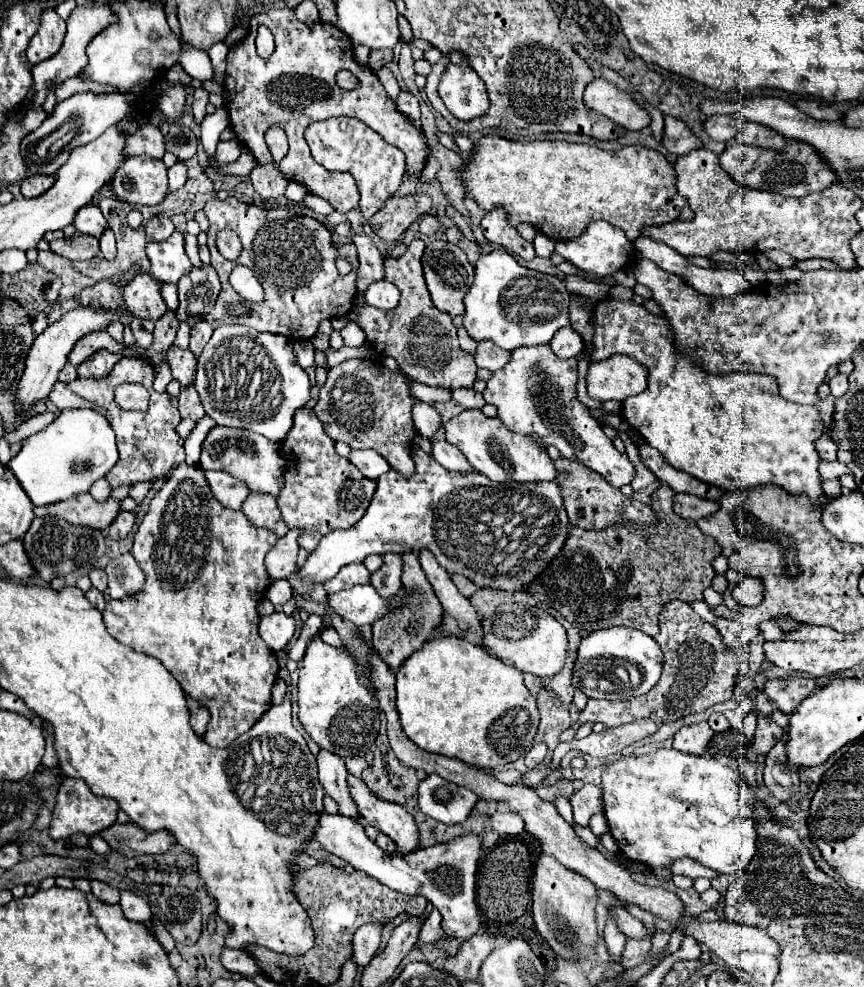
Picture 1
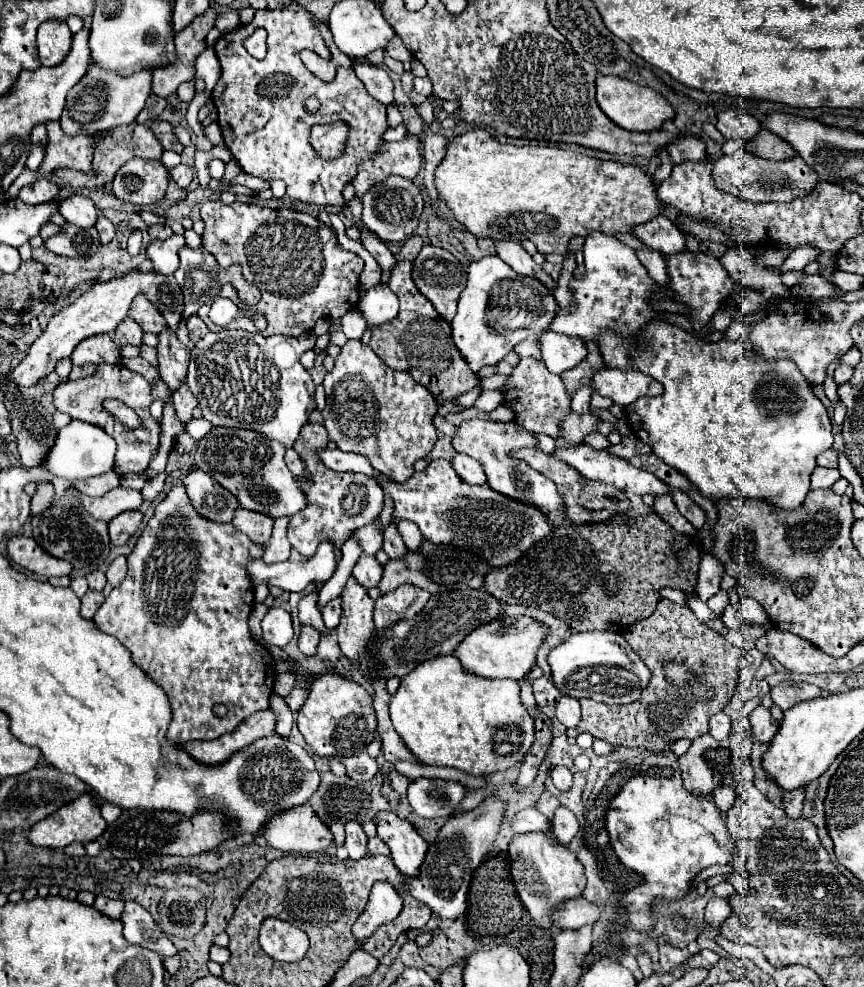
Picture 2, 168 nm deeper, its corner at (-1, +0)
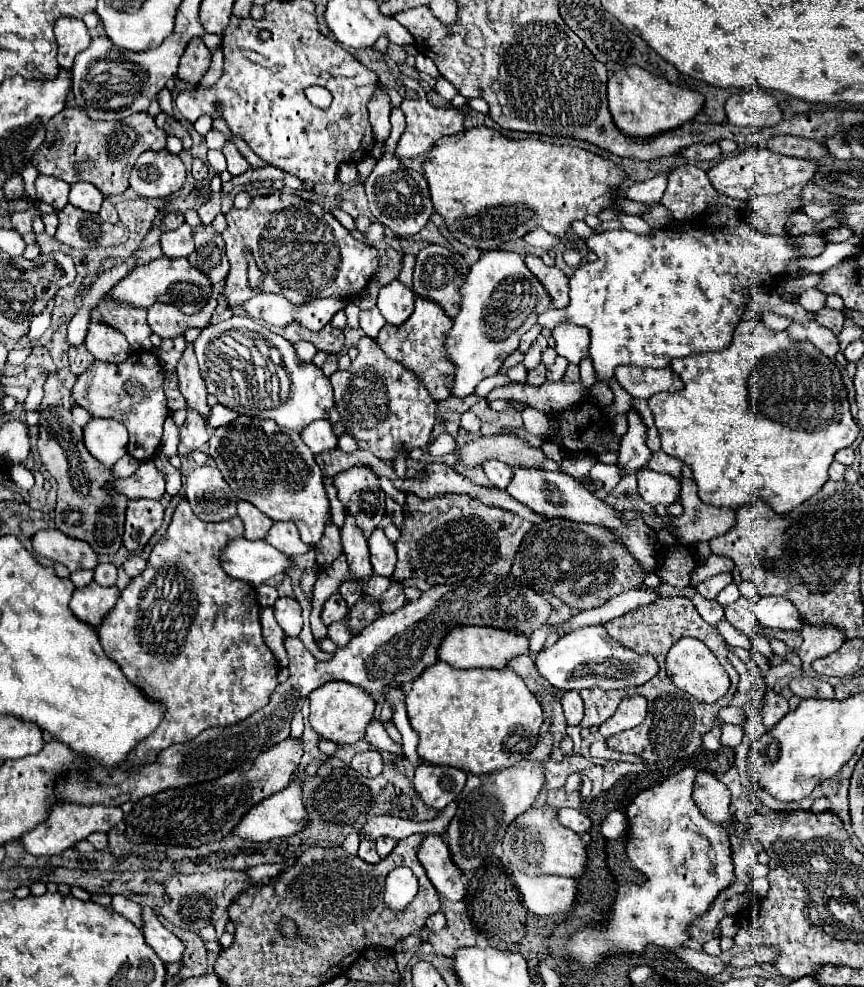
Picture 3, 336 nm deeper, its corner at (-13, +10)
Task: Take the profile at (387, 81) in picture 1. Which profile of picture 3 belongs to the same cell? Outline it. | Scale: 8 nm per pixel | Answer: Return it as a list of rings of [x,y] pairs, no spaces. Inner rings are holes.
[[[392,108],[390,122],[392,122],[392,132],[390,132],[388,140],[384,142],[386,152],[376,162],[370,176],[366,178],[364,188],[366,188],[368,202],[370,202],[370,210],[378,218],[378,222],[388,226],[396,236],[414,236],[426,226],[434,208],[432,208],[432,200],[430,200],[430,194],[428,194],[426,178],[416,170],[404,170],[404,166],[392,154],[394,144],[398,144],[398,138],[402,136],[402,130],[406,126],[406,120],[404,120],[404,114],[402,114],[400,108]]]

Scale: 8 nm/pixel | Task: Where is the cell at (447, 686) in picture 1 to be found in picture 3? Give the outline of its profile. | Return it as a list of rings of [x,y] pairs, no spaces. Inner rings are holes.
[[[436,662],[422,672],[422,676],[414,682],[410,694],[406,696],[406,710],[410,726],[418,732],[416,752],[424,762],[436,766],[454,766],[476,776],[518,764],[526,754],[536,748],[540,736],[538,730],[544,720],[540,702],[526,688],[524,680],[512,670],[506,668],[504,674],[494,674],[494,670],[490,668],[456,670],[446,662]]]

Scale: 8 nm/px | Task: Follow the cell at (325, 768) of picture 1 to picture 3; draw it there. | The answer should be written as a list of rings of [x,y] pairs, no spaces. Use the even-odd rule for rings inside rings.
[[[362,840],[360,842],[360,848],[358,848],[358,858],[362,858],[364,862],[372,862],[376,864],[380,860],[378,852],[376,852],[376,844],[370,842],[370,840]]]

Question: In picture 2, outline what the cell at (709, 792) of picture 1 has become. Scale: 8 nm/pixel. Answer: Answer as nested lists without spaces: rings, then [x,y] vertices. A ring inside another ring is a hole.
[[[674,752],[652,754],[642,762],[638,778],[630,778],[622,786],[622,790],[612,798],[610,808],[606,812],[606,830],[610,834],[610,844],[620,862],[630,870],[640,872],[646,880],[646,884],[638,886],[636,890],[630,890],[624,898],[630,910],[630,926],[638,932],[648,932],[654,926],[648,906],[656,896],[664,896],[668,900],[682,898],[690,888],[690,880],[700,870],[712,864],[734,864],[736,840],[730,836],[730,830],[726,828],[724,814],[714,804],[714,798],[698,800],[698,796],[690,796],[690,792],[682,788],[682,772],[678,768],[678,758]]]

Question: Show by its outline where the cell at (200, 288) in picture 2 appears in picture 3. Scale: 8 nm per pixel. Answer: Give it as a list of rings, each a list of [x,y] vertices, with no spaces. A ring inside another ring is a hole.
[[[200,224],[192,228],[192,238],[196,242],[196,250],[188,256],[188,260],[194,262],[194,266],[200,268],[206,276],[210,276],[212,284],[224,280],[230,266],[220,232],[216,232],[212,226]]]

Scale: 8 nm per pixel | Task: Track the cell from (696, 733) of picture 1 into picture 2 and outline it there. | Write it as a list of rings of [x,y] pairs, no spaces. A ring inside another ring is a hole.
[[[706,732],[704,736],[692,740],[688,752],[678,758],[686,790],[696,792],[696,794],[712,794],[714,790],[712,768],[704,760],[704,751],[719,747],[720,744],[710,736],[710,732]]]

